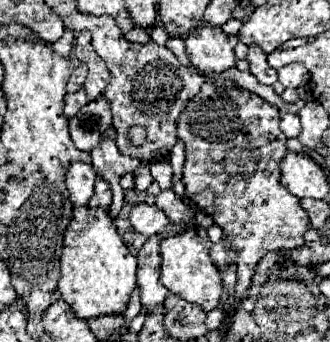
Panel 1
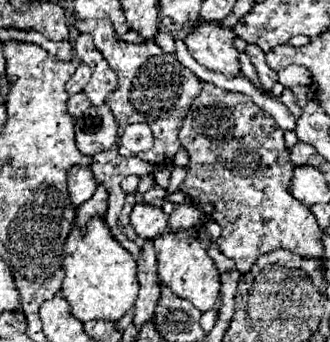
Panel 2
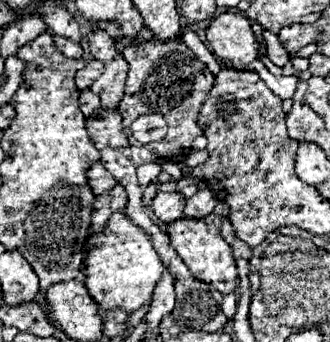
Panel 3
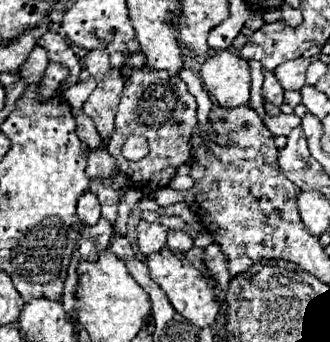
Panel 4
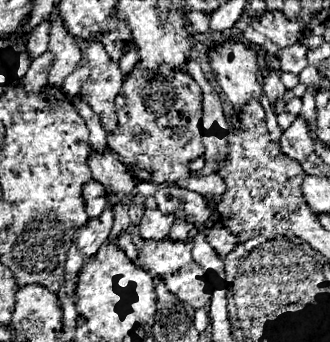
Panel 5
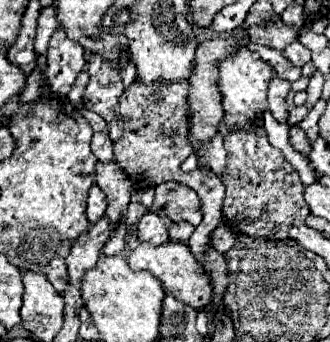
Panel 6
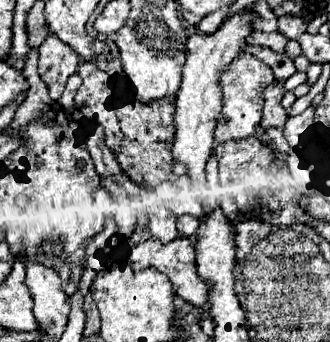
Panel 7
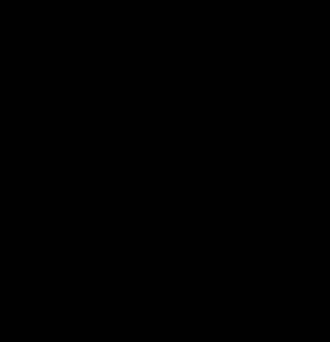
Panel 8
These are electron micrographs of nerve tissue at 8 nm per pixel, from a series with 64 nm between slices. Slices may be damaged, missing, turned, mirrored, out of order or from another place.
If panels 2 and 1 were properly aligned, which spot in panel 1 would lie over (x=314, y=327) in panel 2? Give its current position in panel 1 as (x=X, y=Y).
(x=313, y=325)

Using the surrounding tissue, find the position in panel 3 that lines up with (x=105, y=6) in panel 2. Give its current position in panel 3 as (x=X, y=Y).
(x=117, y=2)

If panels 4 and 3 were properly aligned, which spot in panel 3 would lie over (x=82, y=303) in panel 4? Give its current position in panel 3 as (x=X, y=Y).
(x=98, y=277)

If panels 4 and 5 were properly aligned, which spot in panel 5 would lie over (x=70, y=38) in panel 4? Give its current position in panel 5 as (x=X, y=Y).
(x=68, y=25)

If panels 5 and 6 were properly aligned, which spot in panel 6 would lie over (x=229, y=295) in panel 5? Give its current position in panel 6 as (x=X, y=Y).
(x=232, y=297)

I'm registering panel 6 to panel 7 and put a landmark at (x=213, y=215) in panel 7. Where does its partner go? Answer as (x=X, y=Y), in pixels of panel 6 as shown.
(x=212, y=223)

